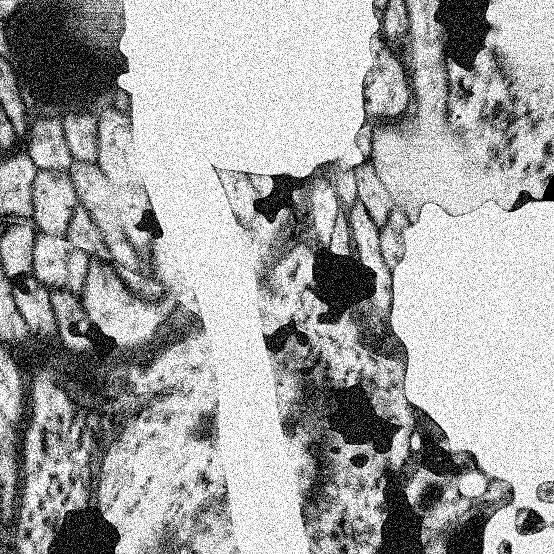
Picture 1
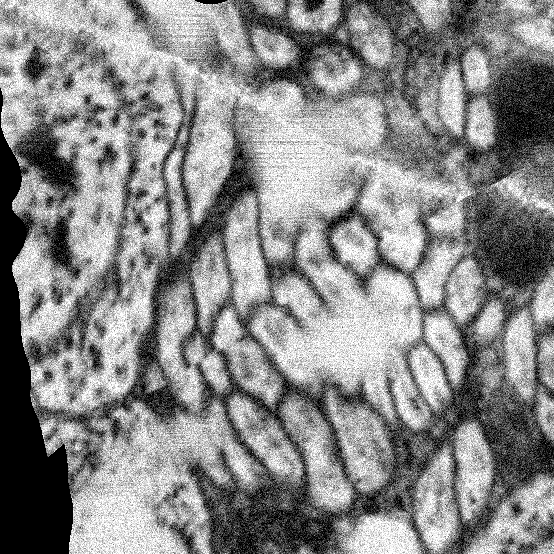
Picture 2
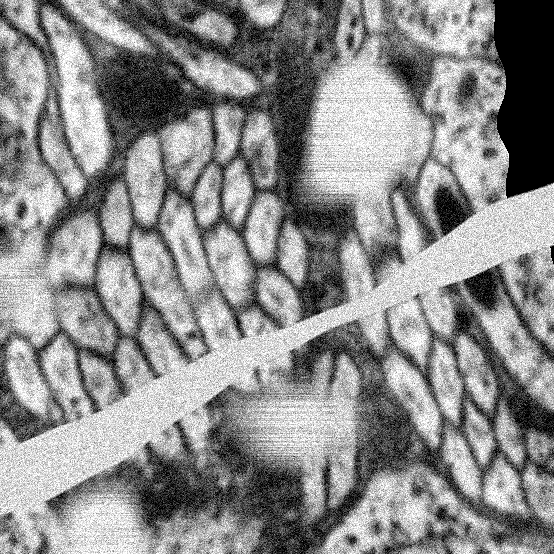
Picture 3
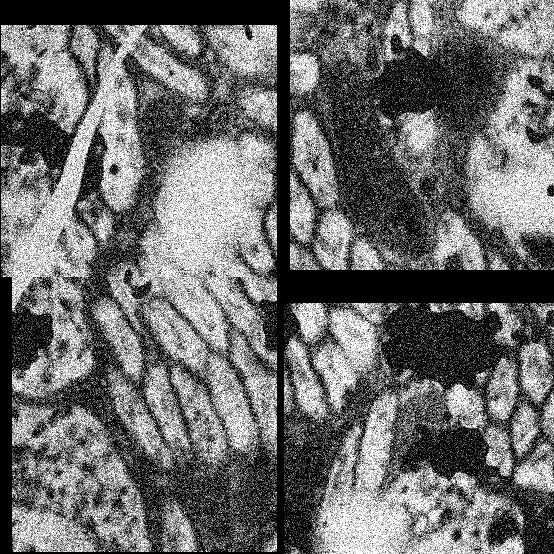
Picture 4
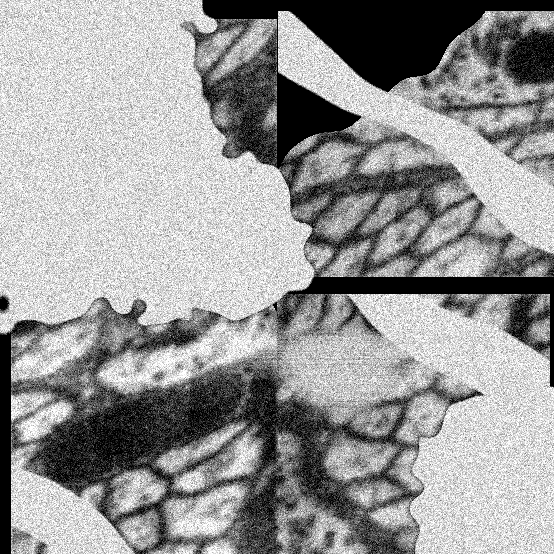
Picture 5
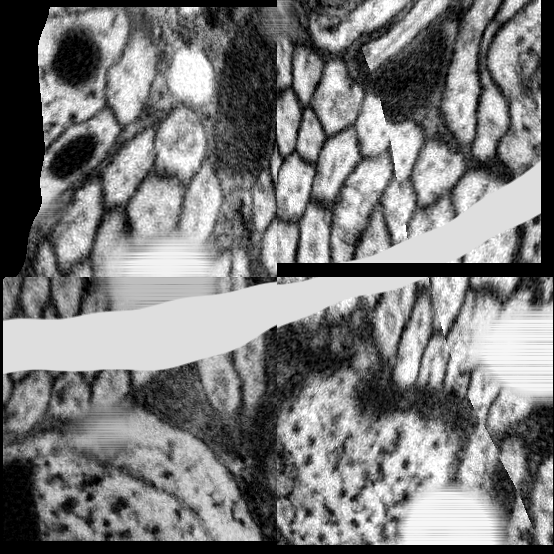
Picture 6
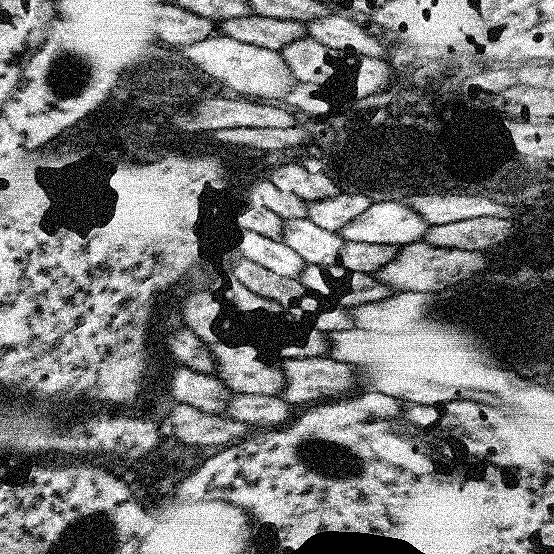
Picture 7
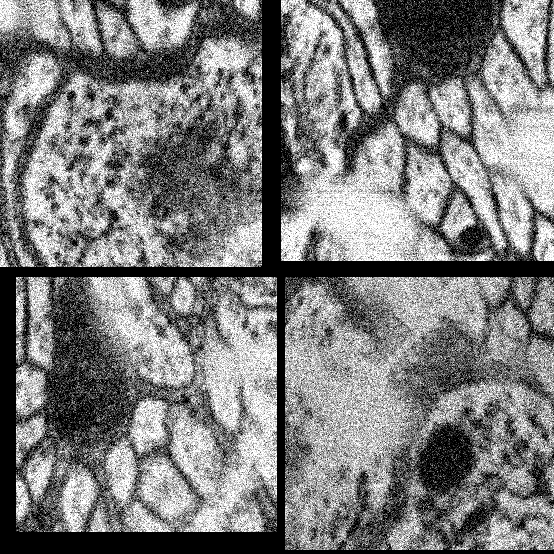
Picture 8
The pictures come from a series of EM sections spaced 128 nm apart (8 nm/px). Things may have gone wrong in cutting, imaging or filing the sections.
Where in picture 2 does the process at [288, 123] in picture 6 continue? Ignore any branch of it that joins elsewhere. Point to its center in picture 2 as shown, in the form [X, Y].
[403, 238]

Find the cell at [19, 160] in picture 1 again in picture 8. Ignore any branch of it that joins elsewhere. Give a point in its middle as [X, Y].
[377, 166]

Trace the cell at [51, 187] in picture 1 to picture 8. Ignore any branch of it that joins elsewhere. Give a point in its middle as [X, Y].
[427, 190]

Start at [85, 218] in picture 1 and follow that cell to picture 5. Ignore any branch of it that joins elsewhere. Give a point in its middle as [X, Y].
[378, 422]

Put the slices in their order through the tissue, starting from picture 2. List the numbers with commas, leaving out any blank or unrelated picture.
2, 4, 3, 6, 7, 5, 8, 1

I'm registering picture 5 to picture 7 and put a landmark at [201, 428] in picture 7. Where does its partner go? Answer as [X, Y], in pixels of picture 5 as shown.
[407, 547]

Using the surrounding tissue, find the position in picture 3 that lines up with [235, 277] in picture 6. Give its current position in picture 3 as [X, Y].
[314, 352]

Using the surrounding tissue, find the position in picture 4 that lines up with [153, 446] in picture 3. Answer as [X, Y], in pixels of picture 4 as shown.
[216, 392]

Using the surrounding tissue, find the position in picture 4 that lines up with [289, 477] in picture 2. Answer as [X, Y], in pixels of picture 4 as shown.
[228, 496]

